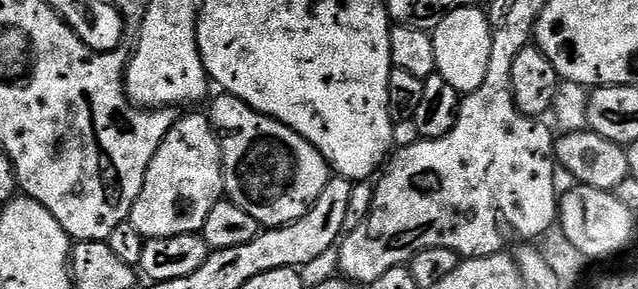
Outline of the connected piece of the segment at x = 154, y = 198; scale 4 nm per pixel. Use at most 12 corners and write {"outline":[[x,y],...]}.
{"outline":[[184,116],[146,170],[145,240],[203,229],[224,196],[220,137]]}

